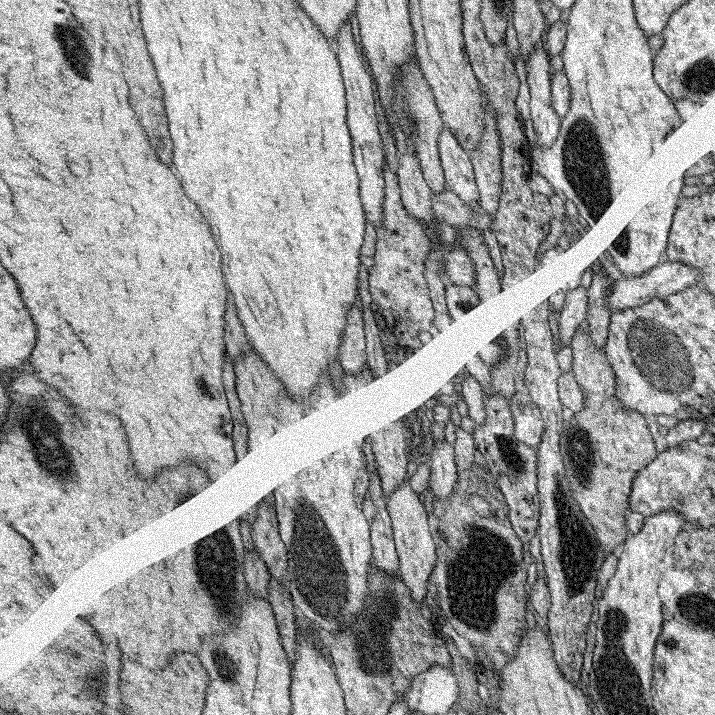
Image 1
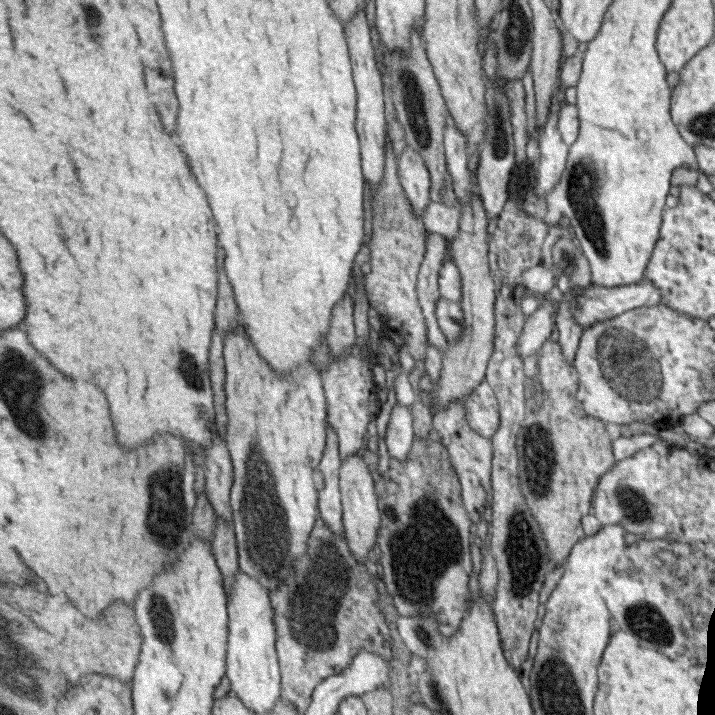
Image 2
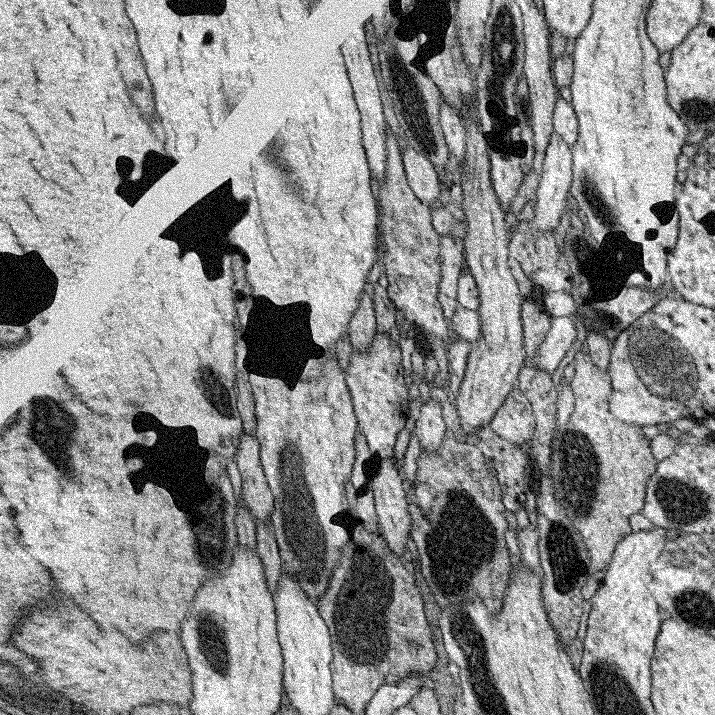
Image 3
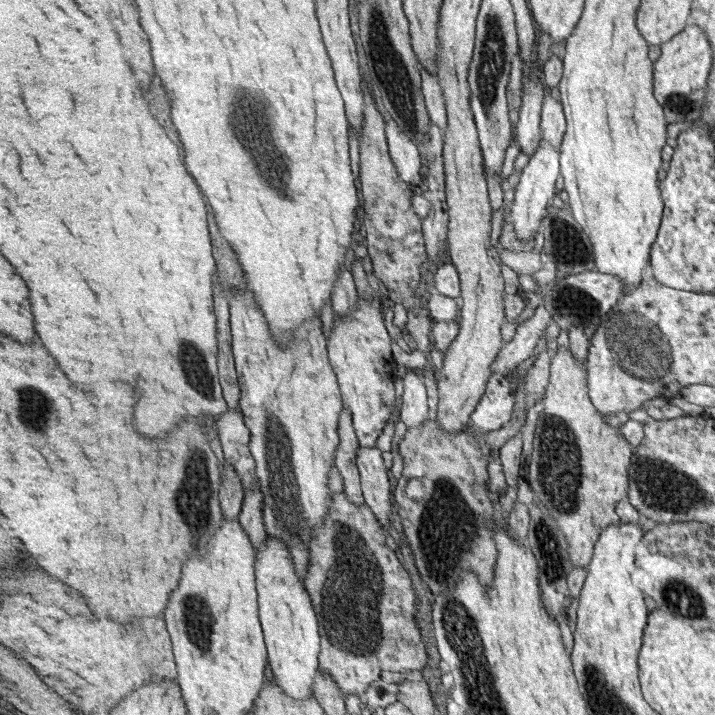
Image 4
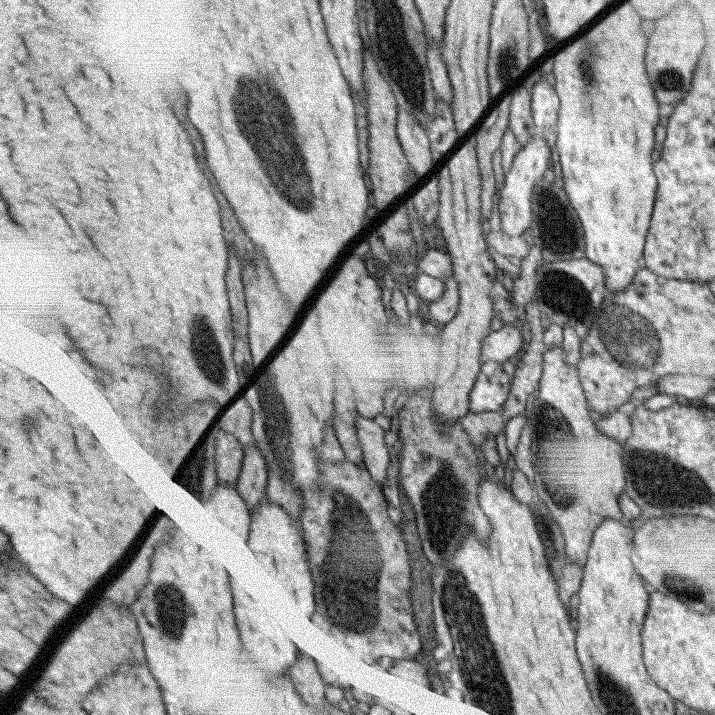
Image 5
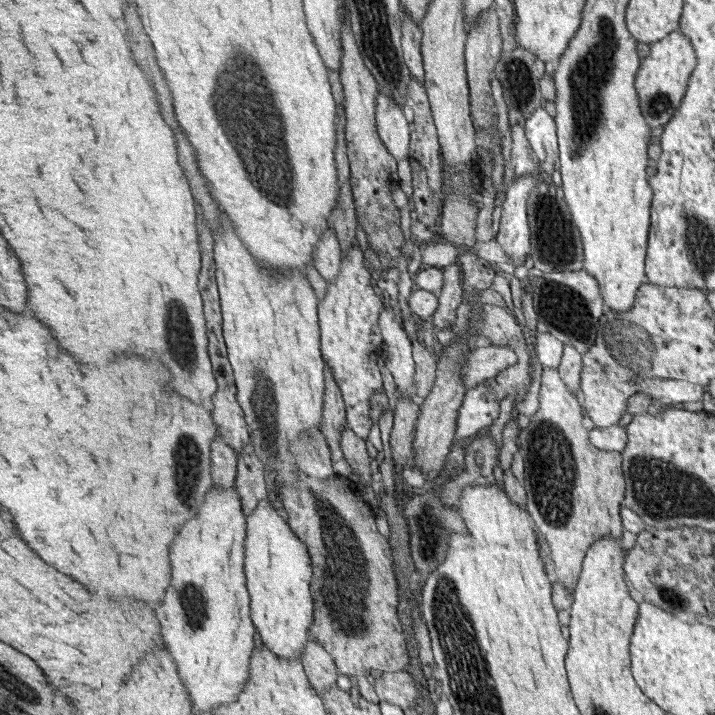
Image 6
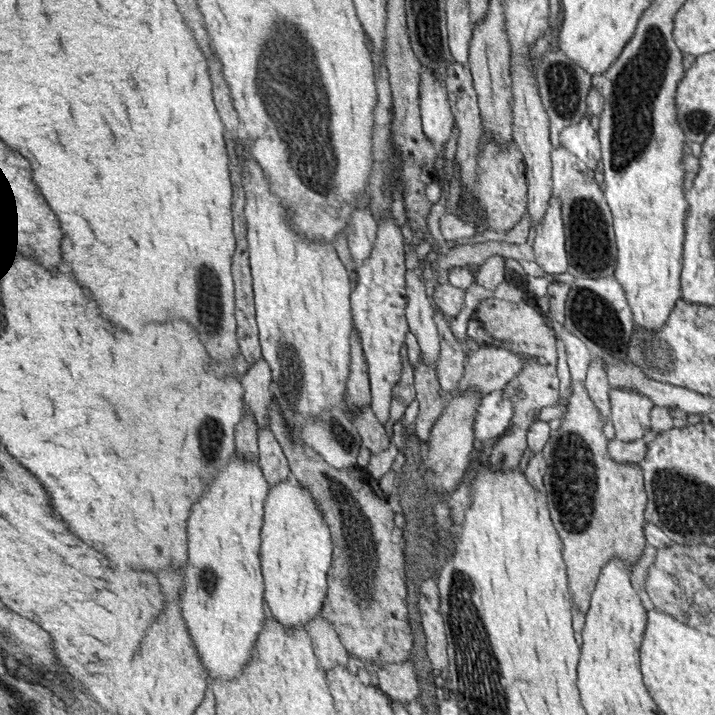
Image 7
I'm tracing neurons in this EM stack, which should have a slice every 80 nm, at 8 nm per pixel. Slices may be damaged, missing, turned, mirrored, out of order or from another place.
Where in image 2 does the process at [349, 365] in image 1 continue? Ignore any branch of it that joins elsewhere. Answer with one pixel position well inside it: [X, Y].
[342, 338]

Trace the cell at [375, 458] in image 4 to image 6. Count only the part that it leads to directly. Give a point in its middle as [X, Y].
[355, 448]

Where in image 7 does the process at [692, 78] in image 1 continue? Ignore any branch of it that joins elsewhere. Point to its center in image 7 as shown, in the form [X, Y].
[707, 89]

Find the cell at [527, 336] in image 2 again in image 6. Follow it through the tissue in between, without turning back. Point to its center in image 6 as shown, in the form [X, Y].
[484, 364]

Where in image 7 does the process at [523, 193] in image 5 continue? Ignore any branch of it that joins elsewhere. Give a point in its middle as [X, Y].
[551, 250]

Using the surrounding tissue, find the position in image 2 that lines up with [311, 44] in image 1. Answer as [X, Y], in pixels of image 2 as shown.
[329, 42]

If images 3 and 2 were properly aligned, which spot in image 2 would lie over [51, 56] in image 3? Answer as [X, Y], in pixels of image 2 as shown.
[73, 32]

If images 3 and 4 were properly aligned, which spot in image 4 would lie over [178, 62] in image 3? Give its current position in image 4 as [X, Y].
[193, 76]

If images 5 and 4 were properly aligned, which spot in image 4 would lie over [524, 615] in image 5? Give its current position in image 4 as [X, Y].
[518, 630]

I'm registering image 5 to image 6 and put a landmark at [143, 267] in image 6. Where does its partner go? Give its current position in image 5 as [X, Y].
[164, 261]

